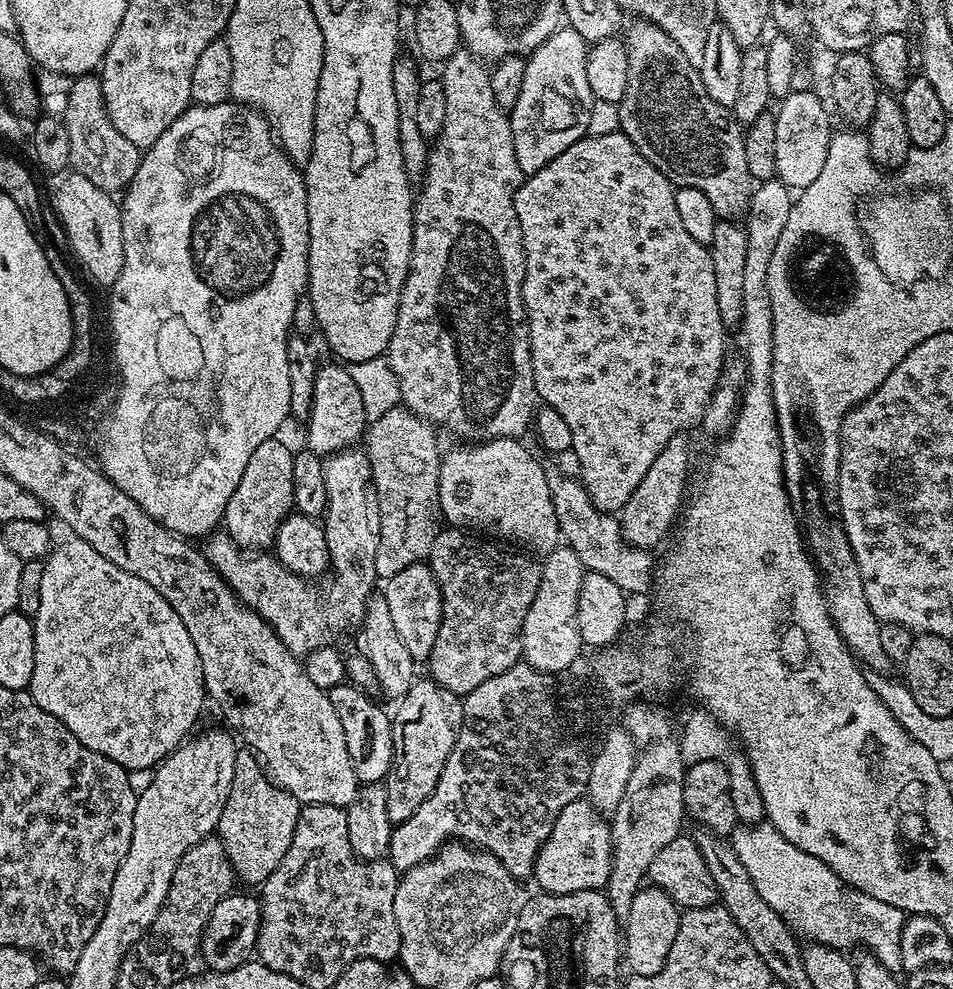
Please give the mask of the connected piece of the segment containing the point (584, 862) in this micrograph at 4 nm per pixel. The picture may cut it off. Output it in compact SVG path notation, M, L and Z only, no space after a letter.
M586 798L570 802L558 814L550 838L540 847L536 859L534 880L540 883L539 891L549 896L574 894L582 890L604 890L608 887L612 869L612 829L596 807Z

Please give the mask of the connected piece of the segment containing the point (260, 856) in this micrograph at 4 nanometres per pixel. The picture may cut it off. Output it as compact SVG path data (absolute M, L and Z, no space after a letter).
M237 751L234 782L230 786L230 794L226 798L226 806L222 810L220 821L216 824L215 835L222 842L228 861L232 863L232 871L235 872L236 879L241 885L244 883L260 886L266 878L270 878L270 874L274 874L282 858L286 858L286 850L290 850L290 842L294 838L294 826L298 826L301 807L300 801L294 799L286 789L272 783L255 752Z

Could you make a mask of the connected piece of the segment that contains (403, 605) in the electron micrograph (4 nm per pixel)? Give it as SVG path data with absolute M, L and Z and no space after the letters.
M424 562L406 566L406 570L383 581L382 595L390 606L390 615L402 643L410 649L410 658L417 662L428 661L434 641L438 639L438 628L442 626L442 594L431 567Z

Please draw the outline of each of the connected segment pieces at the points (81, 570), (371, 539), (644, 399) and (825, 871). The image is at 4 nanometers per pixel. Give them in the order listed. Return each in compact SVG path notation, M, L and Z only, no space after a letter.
M75 538L67 539L68 540L62 541L61 544L59 541L44 560L42 590L38 598L38 610L32 620L32 629L34 630L34 674L30 678L27 691L31 692L34 702L38 706L42 706L42 710L54 714L54 718L58 718L58 722L62 722L66 726L66 730L70 730L70 734L74 734L74 738L78 738L78 742L82 742L82 746L86 746L90 750L94 750L98 754L102 754L106 758L118 762L122 767L129 770L133 768L155 769L156 765L159 764L161 760L164 760L175 748L179 748L181 744L189 739L190 733L193 731L191 728L195 726L196 719L200 716L200 711L203 710L204 704L206 705L204 675L202 674L202 662L198 658L198 650L194 650L194 642L190 638L190 634L186 634L186 626L182 626L182 618L178 618L178 614L174 614L170 602L166 602L166 598L162 598L162 594L158 594L158 590L154 590L154 586L150 586L150 582L142 582L142 578L138 578L134 574L122 570L122 566L114 566L114 562L110 562L110 558L102 558L102 554L98 554L98 550L94 550L94 546L90 546L90 542Z
M353 446L345 452L335 452L324 460L326 474L326 510L322 517L324 537L328 547L330 575L323 581L321 588L315 588L311 579L299 576L296 572L286 570L275 555L264 550L249 550L237 546L227 532L217 530L203 541L204 557L218 570L218 574L232 587L236 597L247 608L252 608L278 634L278 638L298 658L310 655L314 650L331 645L335 636L343 632L359 629L364 623L366 606L378 588L376 559L380 541L380 507L378 494L372 481L372 471L367 451Z
M619 131L601 136L583 136L570 150L562 150L554 162L546 162L542 170L531 173L521 183L514 198L514 210L518 214L518 226L522 226L524 235L524 314L528 317L528 341L532 347L532 369L536 395L545 404L549 404L558 414L562 414L570 426L572 449L578 454L580 463L579 479L590 494L595 508L604 512L619 513L630 502L630 494L638 490L646 470L650 470L654 458L666 450L670 438L681 435L684 428L692 428L701 423L706 414L706 406L720 384L724 372L724 333L726 327L718 312L718 295L715 286L714 267L709 249L694 242L684 228L674 206L676 188L658 170L650 166L646 158Z
M767 822L737 826L731 834L730 843L734 854L738 854L738 862L746 866L750 882L754 882L754 888L758 890L758 894L762 894L762 902L774 909L805 941L848 950L851 944L861 940L868 947L865 949L871 955L877 956L886 970L899 973L905 967L902 962L902 930L906 913L898 910L898 906L890 906L890 902L878 902L878 898L870 898L855 890L849 891L838 878L838 874L834 874L834 870L826 866L826 862L814 858L814 854L806 854L806 850L798 850L794 842L782 838L777 828Z

